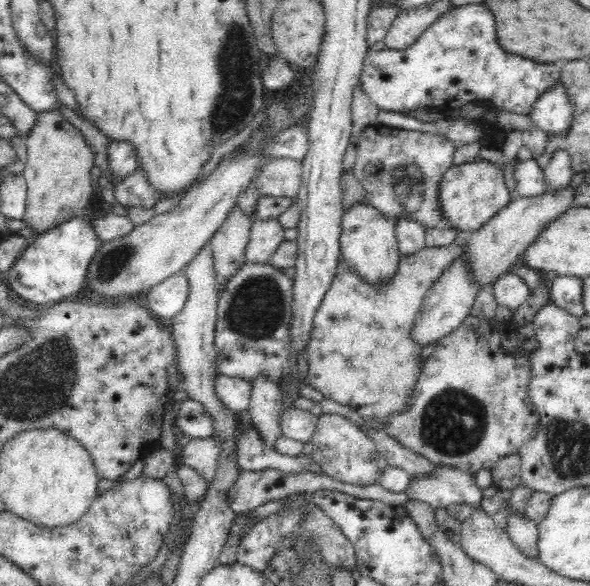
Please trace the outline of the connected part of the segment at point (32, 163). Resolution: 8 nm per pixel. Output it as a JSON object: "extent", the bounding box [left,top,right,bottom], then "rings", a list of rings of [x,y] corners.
{"extent":[24,108,98,233],"rings":[[[61,108],[36,113],[36,120],[24,138],[27,146],[24,178],[27,182],[26,214],[27,226],[43,233],[72,217],[83,216],[89,198],[98,190],[92,168],[94,149],[86,143],[82,131],[64,117]]]}

